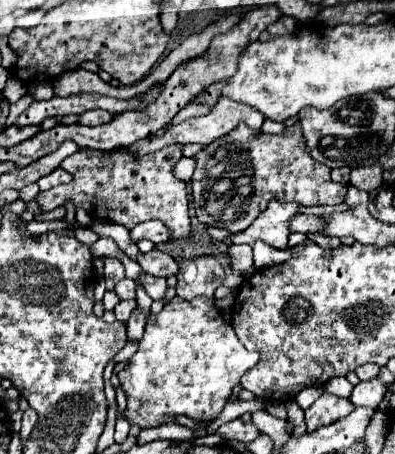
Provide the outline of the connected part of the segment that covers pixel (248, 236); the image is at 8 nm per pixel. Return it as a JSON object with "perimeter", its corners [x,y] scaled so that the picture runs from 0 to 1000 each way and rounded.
{"perimeter":[[[684,441],[673,463],[658,467],[658,476],[628,498],[628,507],[608,515],[587,515],[577,533],[643,542],[653,529],[663,529],[668,537],[689,546],[724,551],[729,546],[729,489],[739,476],[754,471],[754,458],[759,449],[744,449],[744,445]]]}

